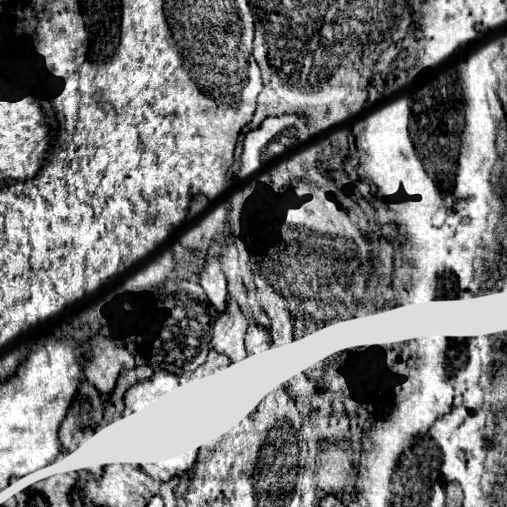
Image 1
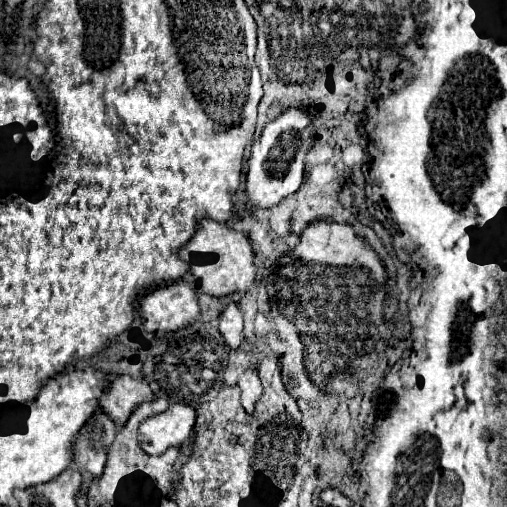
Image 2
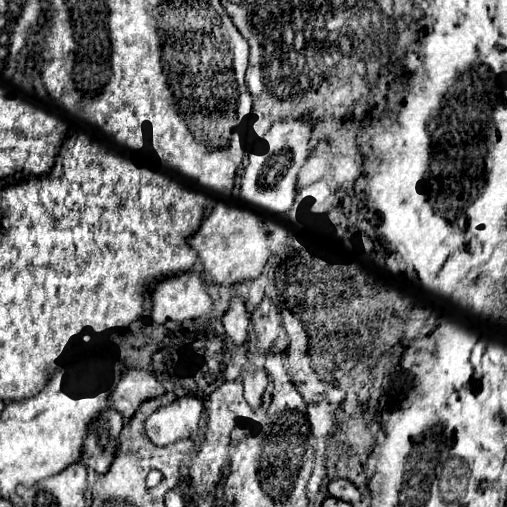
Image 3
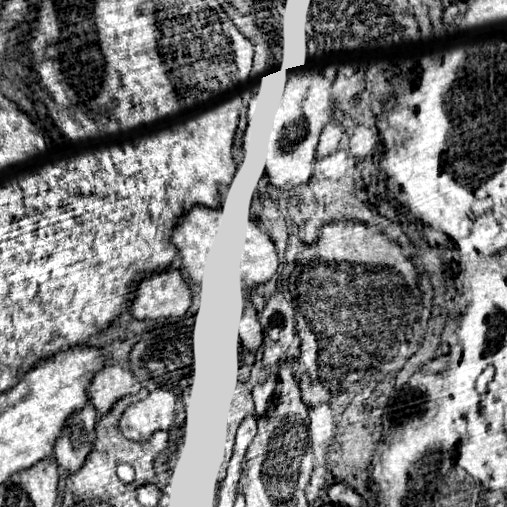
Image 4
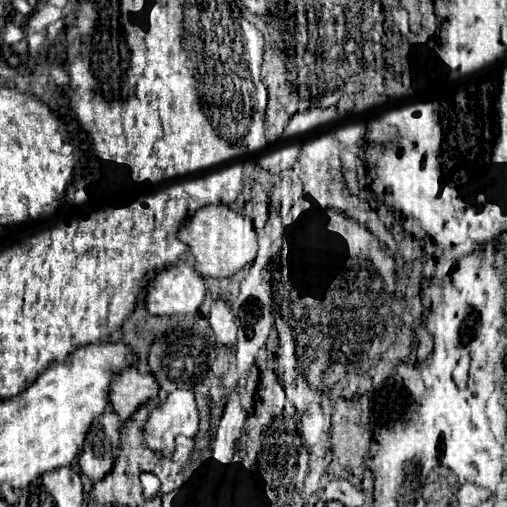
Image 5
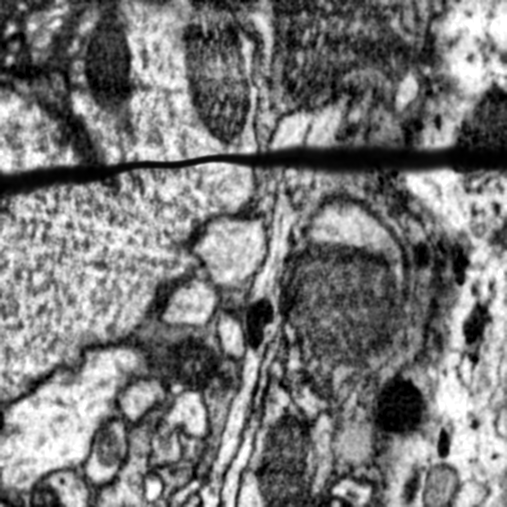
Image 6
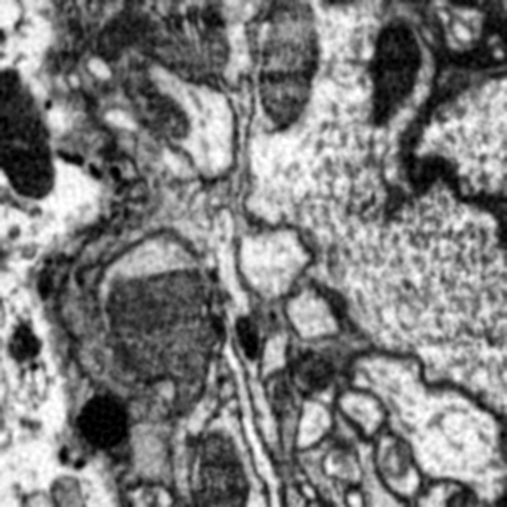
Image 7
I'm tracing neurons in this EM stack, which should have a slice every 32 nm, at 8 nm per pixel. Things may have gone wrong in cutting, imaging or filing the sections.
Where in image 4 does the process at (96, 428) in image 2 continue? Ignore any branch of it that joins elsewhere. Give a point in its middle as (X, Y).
(78, 437)

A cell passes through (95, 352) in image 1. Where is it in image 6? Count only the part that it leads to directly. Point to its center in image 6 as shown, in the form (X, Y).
(142, 395)

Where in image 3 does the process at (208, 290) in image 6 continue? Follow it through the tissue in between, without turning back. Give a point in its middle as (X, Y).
(185, 297)

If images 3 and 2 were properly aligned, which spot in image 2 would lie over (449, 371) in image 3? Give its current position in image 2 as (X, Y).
(435, 397)

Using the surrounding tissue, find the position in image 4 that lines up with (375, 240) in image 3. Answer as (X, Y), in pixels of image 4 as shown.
(398, 212)

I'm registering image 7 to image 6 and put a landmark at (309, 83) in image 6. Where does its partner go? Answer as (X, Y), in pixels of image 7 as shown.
(197, 64)

